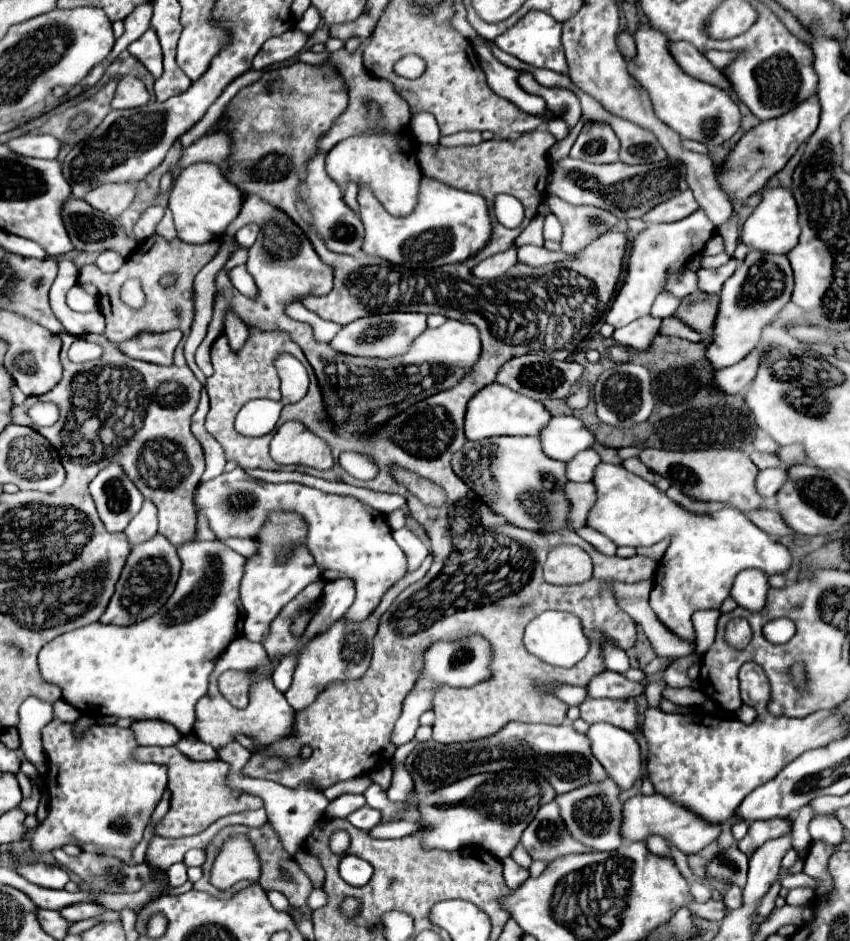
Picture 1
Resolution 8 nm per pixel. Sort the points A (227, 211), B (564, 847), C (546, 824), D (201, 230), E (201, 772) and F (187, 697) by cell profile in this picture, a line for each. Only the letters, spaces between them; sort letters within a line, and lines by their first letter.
A D
B C
E
F

